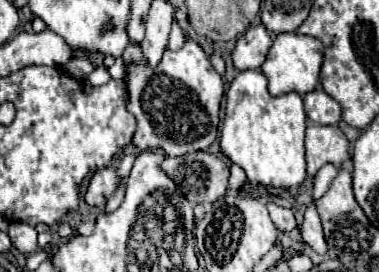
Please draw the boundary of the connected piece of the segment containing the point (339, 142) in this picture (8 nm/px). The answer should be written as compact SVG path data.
M309 122L305 130L305 160L309 176L315 176L327 162L339 166L349 160L349 142L339 126L317 126Z

